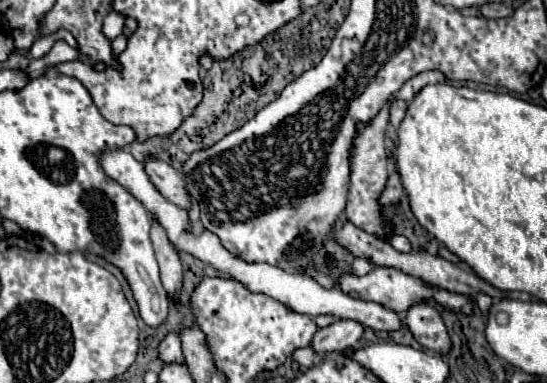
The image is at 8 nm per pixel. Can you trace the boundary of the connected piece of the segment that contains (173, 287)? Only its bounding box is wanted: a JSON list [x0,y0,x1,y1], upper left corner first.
[151,221,181,297]

